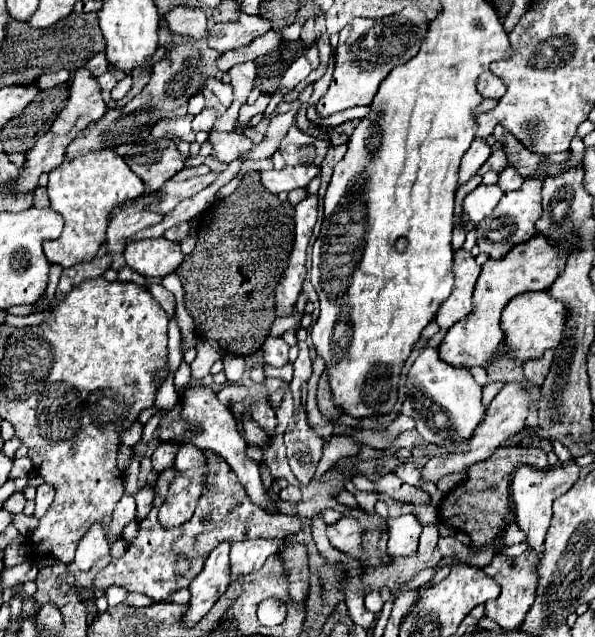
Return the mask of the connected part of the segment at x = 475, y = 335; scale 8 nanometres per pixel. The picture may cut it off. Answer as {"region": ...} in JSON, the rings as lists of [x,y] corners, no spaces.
{"region":[[[536,234],[526,244],[518,244],[518,248],[510,252],[510,256],[504,256],[502,260],[486,260],[474,288],[474,298],[472,298],[474,308],[464,320],[456,322],[446,332],[438,348],[440,358],[454,368],[474,368],[474,366],[488,366],[492,358],[504,356],[508,352],[504,344],[504,332],[500,328],[500,316],[504,306],[522,292],[550,288],[554,280],[562,274],[570,252],[572,252],[570,242],[566,242],[562,248],[556,248],[550,244],[546,236]]]}

